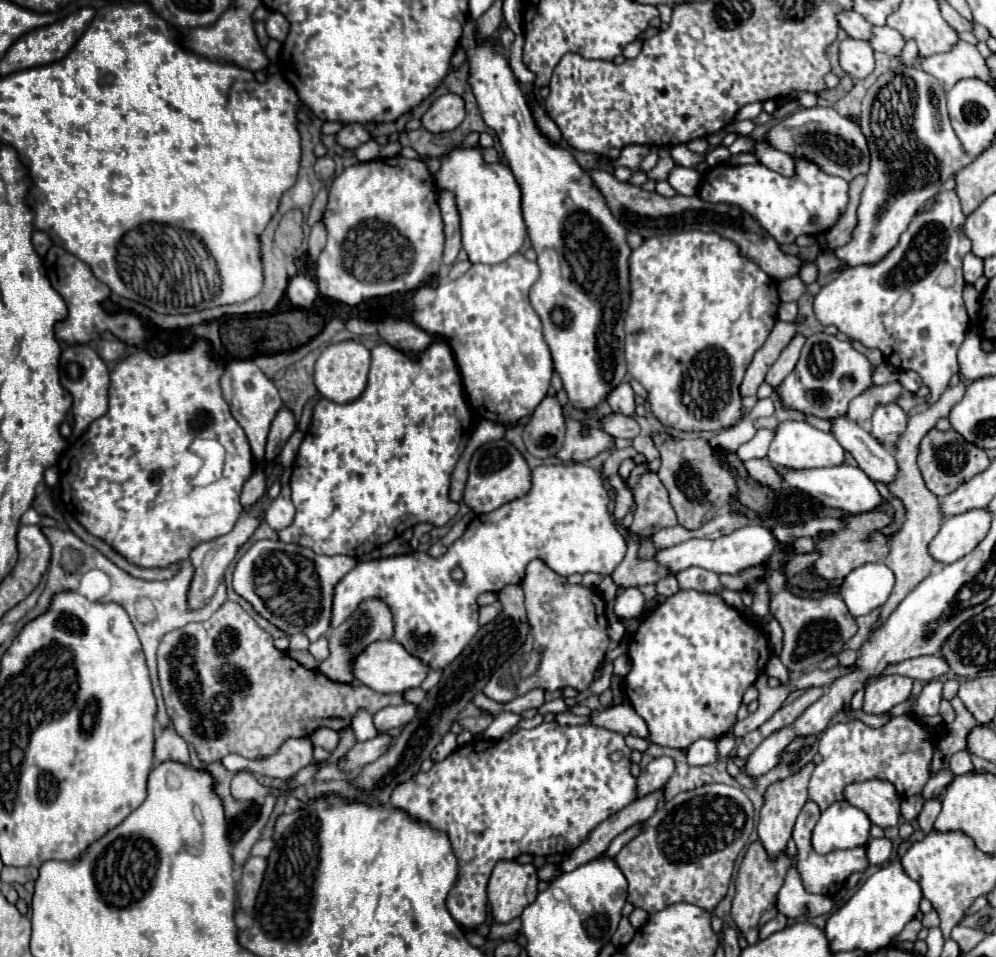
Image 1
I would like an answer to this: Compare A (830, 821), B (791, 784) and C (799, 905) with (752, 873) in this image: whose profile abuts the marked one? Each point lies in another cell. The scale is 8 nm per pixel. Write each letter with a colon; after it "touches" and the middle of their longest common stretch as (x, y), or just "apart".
A: apart
B: touches (766, 852)
C: touches (784, 877)

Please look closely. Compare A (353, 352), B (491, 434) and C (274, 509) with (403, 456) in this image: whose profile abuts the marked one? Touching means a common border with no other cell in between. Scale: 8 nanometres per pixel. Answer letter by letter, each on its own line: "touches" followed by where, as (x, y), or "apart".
A: touches (363, 388)
B: touches (469, 438)
C: touches (294, 508)

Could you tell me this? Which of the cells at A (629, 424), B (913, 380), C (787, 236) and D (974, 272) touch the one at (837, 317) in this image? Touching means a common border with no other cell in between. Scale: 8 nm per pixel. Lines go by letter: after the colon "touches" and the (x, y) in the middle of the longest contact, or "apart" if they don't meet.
A: apart
B: touches (914, 372)
C: apart
D: touches (962, 267)

